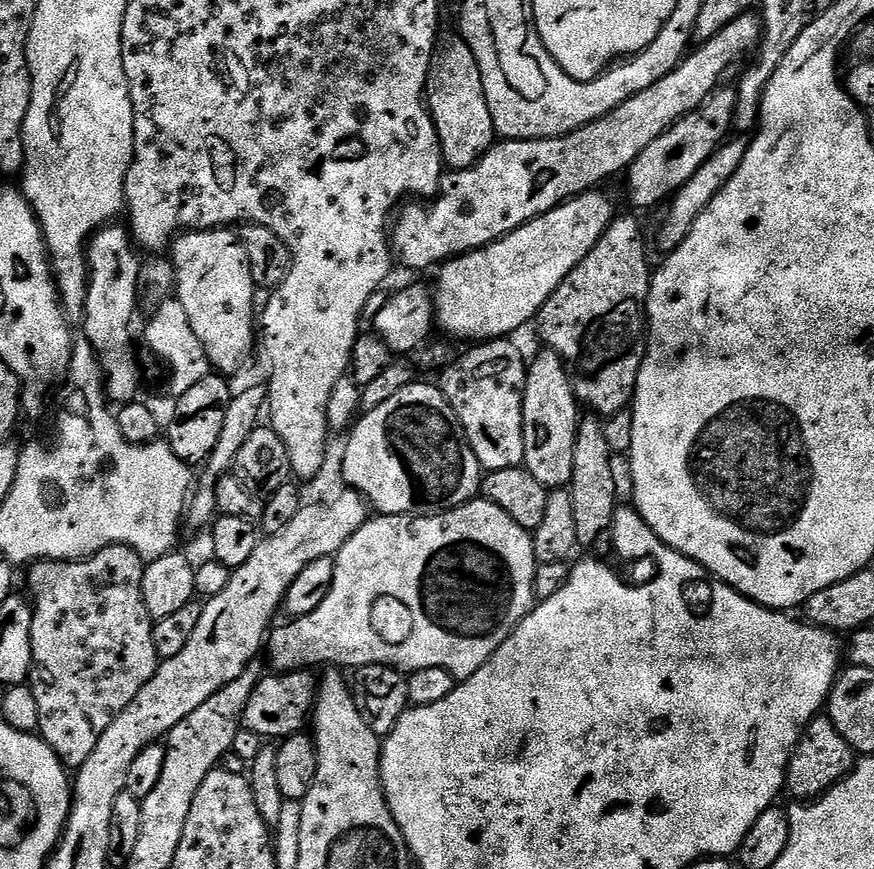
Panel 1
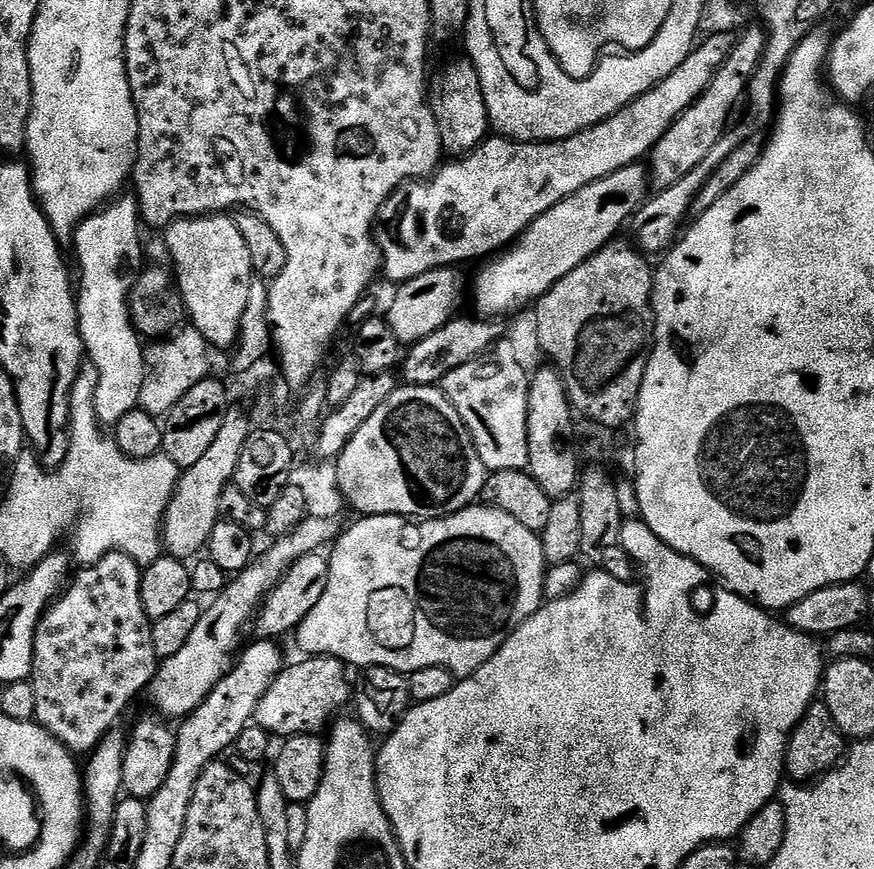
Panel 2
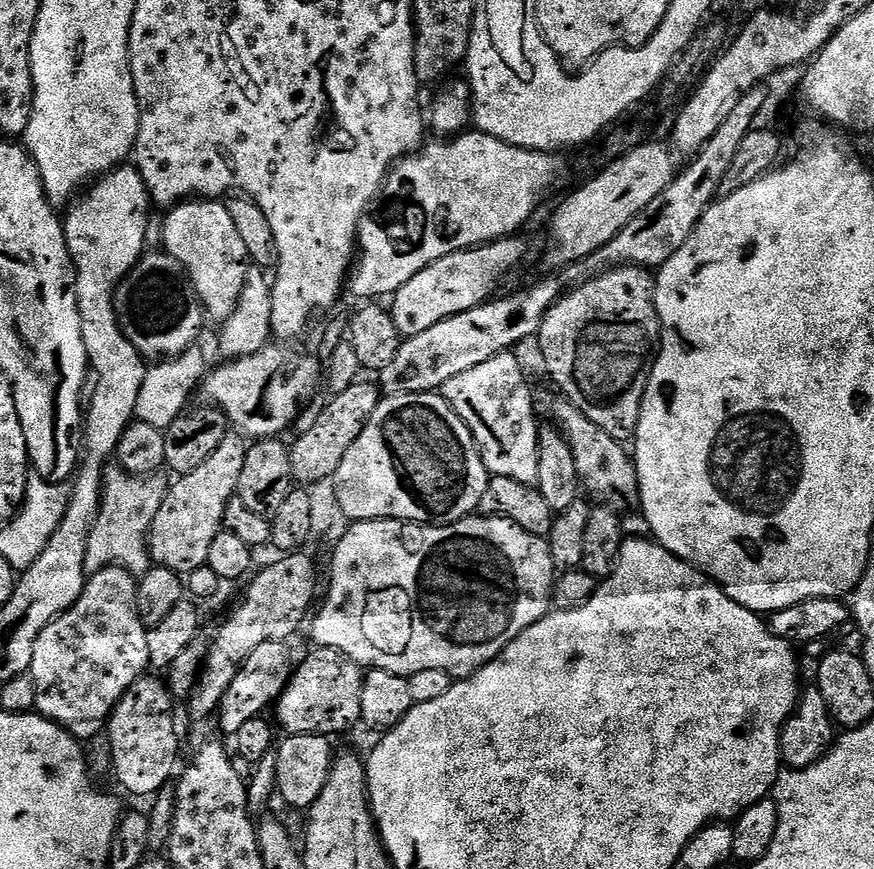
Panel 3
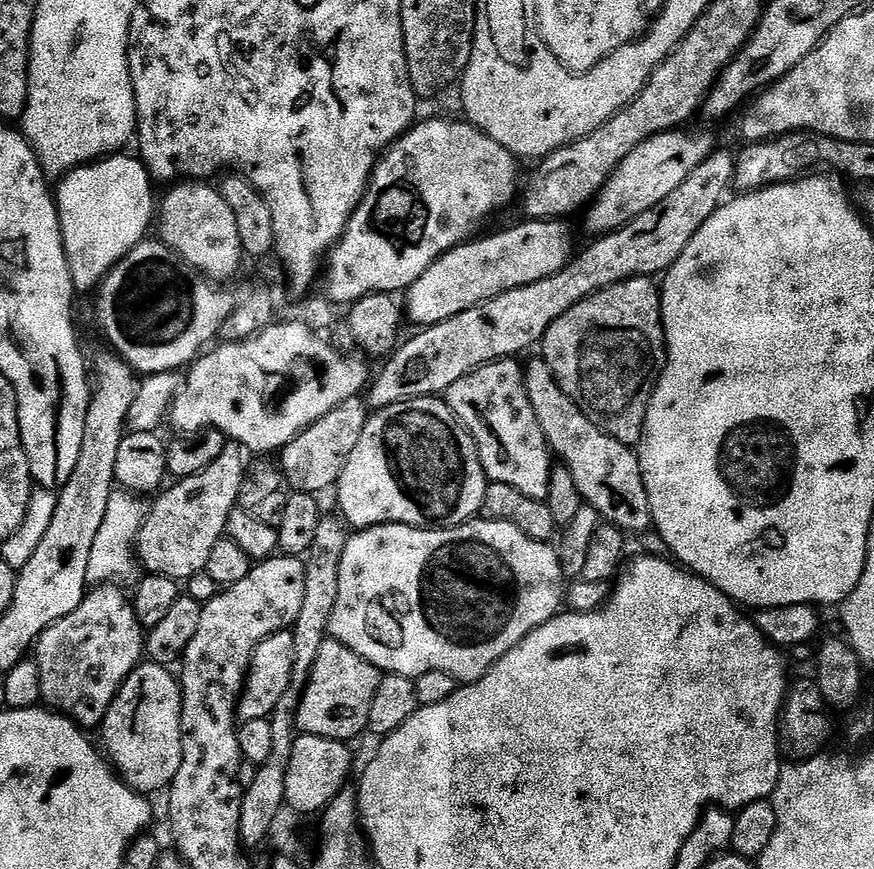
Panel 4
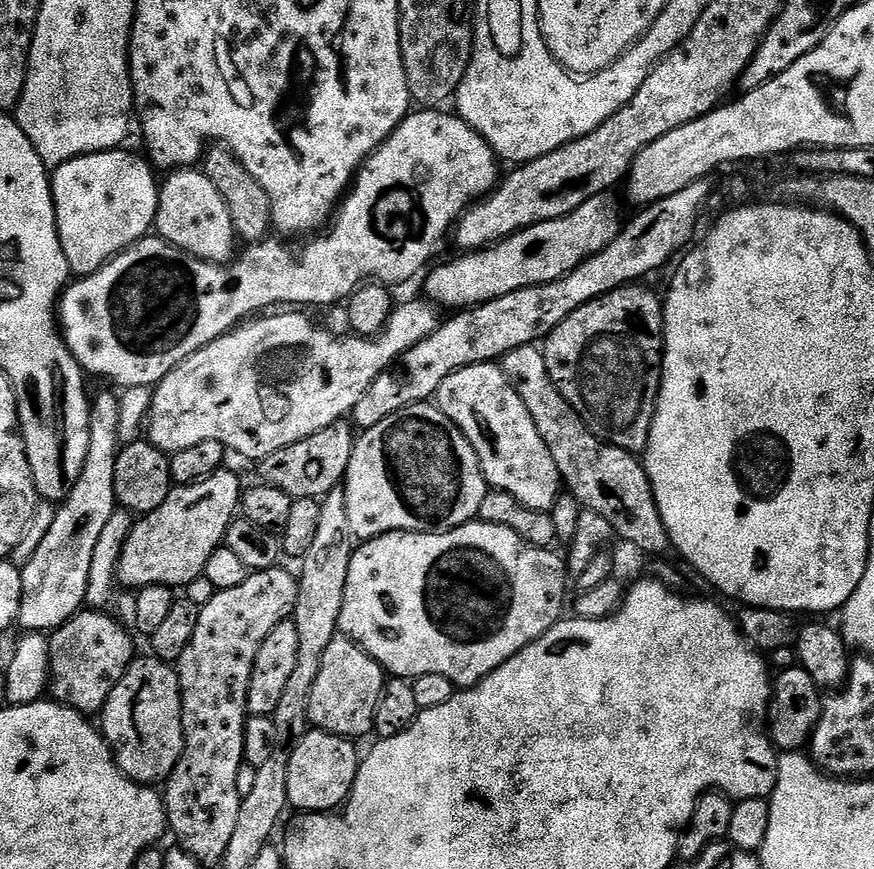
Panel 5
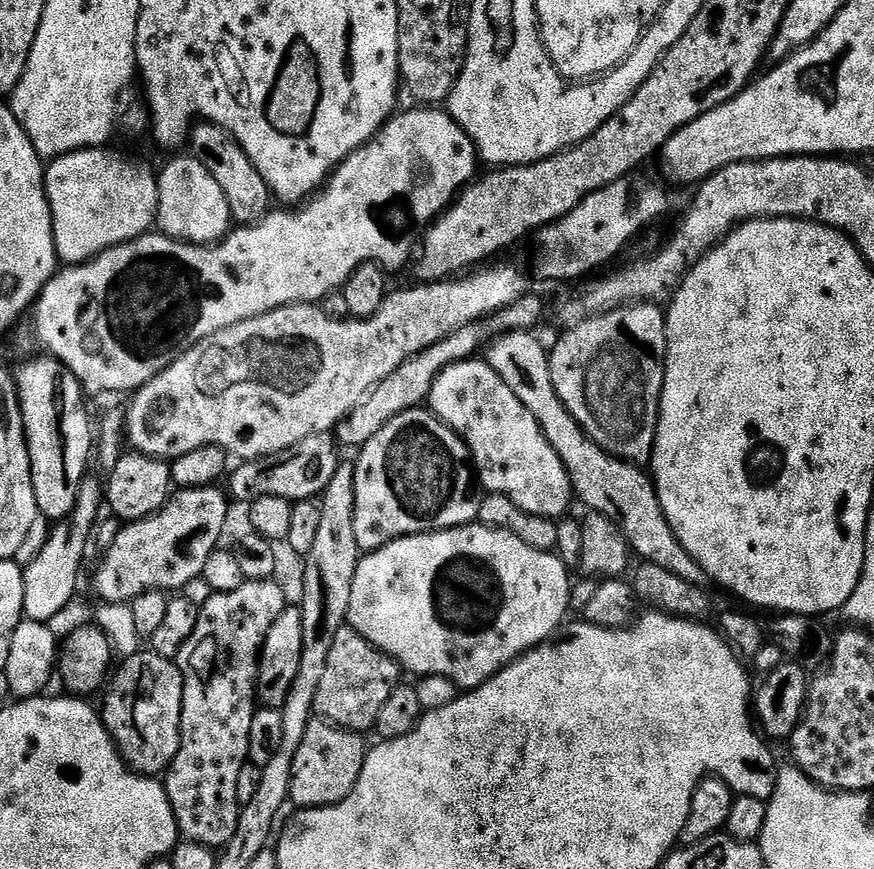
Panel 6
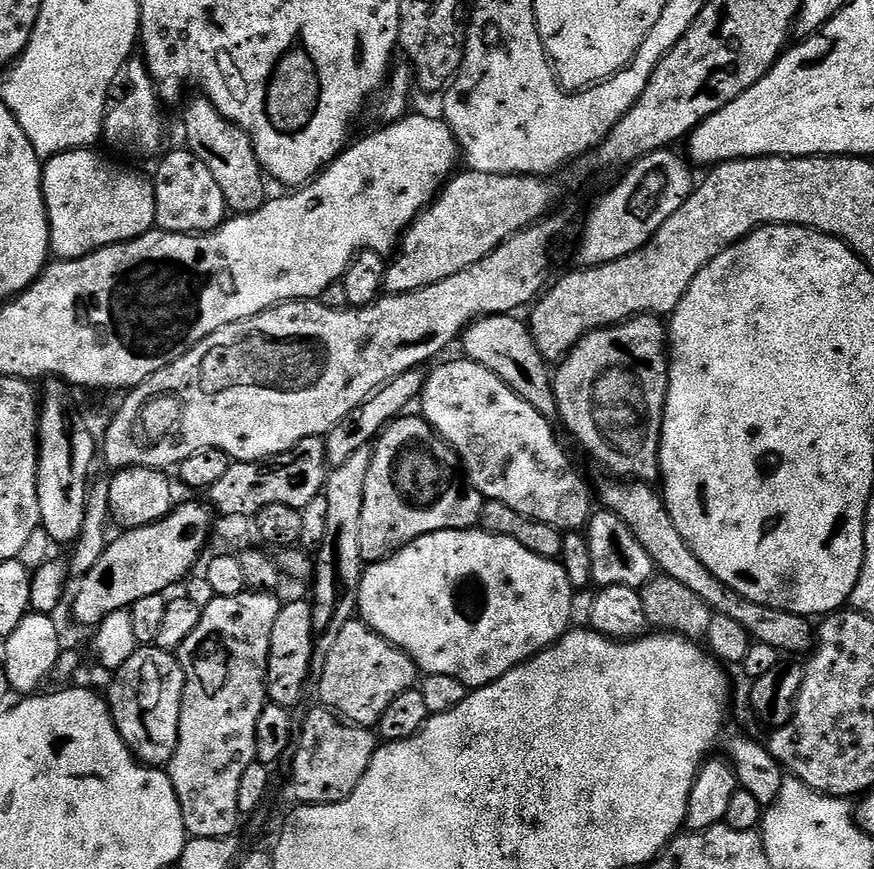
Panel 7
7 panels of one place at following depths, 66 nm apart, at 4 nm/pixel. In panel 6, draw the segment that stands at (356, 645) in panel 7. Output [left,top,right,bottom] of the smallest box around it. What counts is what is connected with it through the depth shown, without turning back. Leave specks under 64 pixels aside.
[312,626,402,734]

